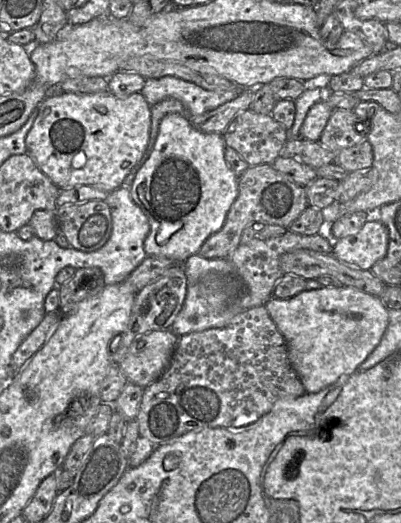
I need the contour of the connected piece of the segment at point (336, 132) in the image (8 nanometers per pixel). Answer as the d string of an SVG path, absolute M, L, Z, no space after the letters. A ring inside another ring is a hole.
M333 109L319 138L326 149L339 152L368 140L368 126L353 110Z

